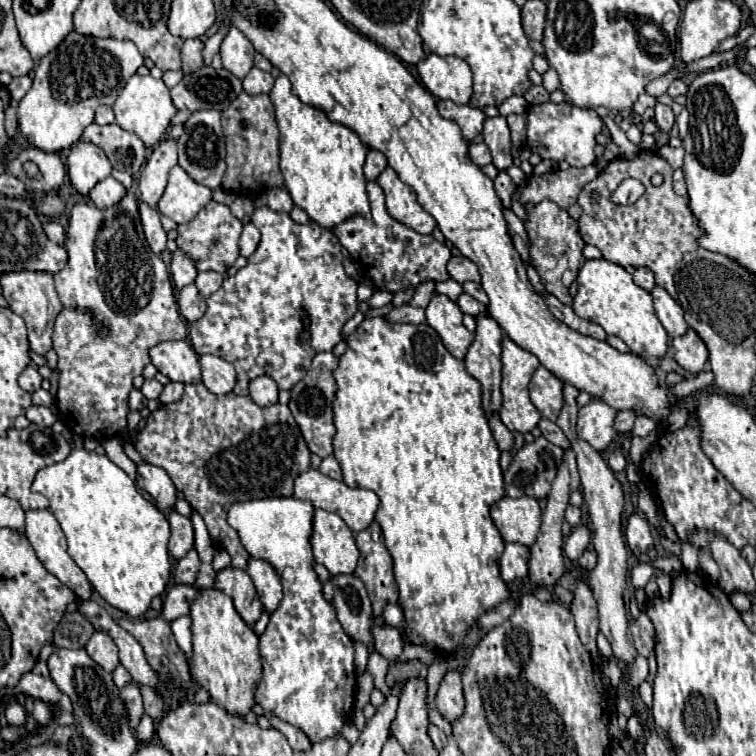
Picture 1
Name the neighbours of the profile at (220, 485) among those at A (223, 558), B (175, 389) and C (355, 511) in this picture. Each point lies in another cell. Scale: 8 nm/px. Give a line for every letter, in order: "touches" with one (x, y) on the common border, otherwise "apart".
A: touches (227, 552)
B: touches (179, 399)
C: touches (296, 478)

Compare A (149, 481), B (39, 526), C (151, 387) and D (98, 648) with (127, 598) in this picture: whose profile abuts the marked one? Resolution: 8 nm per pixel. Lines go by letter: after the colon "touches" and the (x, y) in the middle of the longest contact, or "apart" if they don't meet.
A: touches (159, 509)
B: touches (67, 549)
C: apart
D: apart

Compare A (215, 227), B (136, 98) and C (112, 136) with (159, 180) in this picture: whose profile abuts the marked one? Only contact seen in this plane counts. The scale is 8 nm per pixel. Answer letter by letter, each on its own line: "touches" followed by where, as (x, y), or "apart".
A: apart
B: touches (157, 143)
C: touches (143, 164)

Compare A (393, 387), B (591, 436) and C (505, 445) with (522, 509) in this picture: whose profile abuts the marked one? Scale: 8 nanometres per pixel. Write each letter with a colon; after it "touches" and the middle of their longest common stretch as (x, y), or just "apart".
A: touches (492, 520)
B: apart
C: apart

